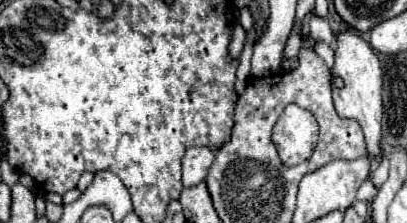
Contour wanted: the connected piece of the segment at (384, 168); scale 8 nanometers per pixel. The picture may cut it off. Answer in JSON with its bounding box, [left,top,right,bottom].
[371,154,389,188]

